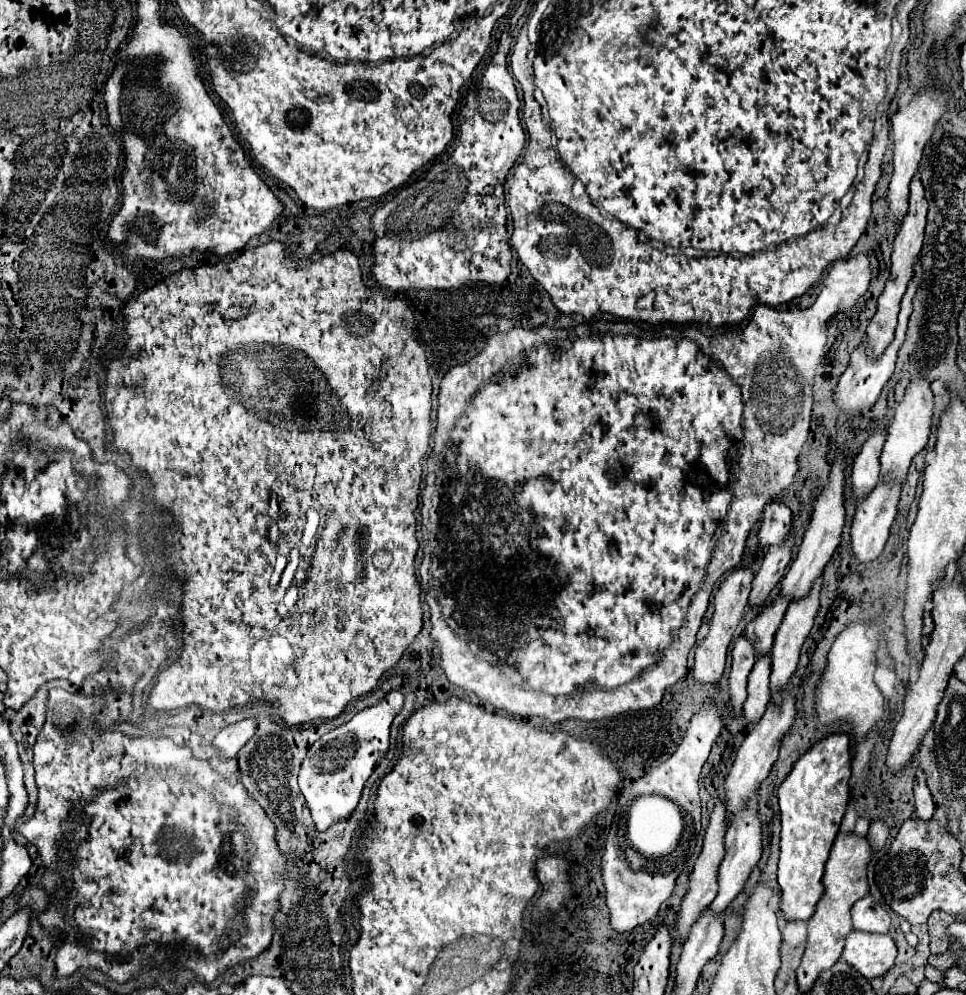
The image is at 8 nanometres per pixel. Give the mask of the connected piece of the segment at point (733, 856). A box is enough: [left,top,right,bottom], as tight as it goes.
[712,802,762,912]

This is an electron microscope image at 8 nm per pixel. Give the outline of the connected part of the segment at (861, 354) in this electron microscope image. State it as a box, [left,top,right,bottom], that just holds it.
[834,258,922,412]

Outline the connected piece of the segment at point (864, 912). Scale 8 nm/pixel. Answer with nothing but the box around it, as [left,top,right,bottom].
[852,896,890,934]

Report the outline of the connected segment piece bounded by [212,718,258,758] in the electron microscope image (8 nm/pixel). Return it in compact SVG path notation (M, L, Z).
M256 718L240 720L240 722L224 728L224 730L214 738L212 744L214 744L226 758L232 758L232 756L236 756L236 752L254 736L256 728L258 728Z

